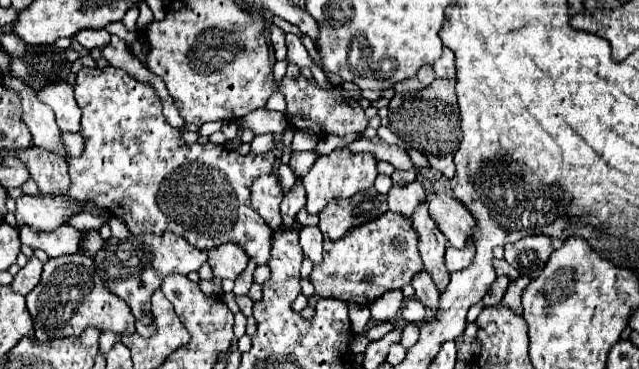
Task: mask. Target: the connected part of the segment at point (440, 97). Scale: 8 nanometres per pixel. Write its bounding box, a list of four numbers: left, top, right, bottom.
[389,78,461,178]

